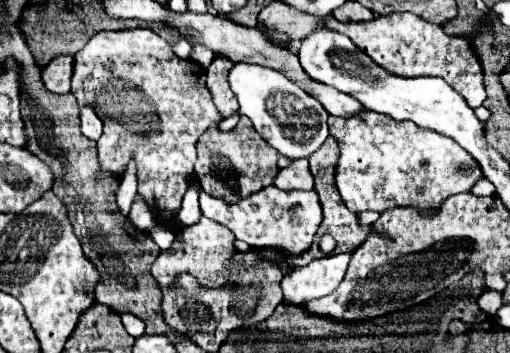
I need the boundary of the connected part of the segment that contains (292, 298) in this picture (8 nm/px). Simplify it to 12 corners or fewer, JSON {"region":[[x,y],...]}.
{"region":[[350,255],[316,259],[281,281],[284,301],[330,295]]}

